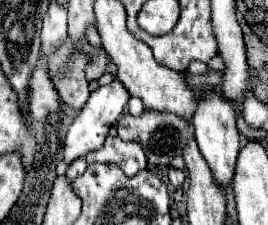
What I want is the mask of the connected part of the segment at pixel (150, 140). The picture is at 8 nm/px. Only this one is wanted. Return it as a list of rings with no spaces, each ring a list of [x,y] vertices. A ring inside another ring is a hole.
[[[145,110],[137,118],[131,114],[123,114],[117,122],[117,132],[119,132],[121,140],[135,140],[137,144],[141,144],[141,148],[145,150],[147,162],[155,164],[155,166],[169,166],[171,158],[181,156],[183,146],[193,136],[191,124],[187,124],[183,118],[179,118],[175,114],[159,114],[159,112],[149,112],[149,110]]]

